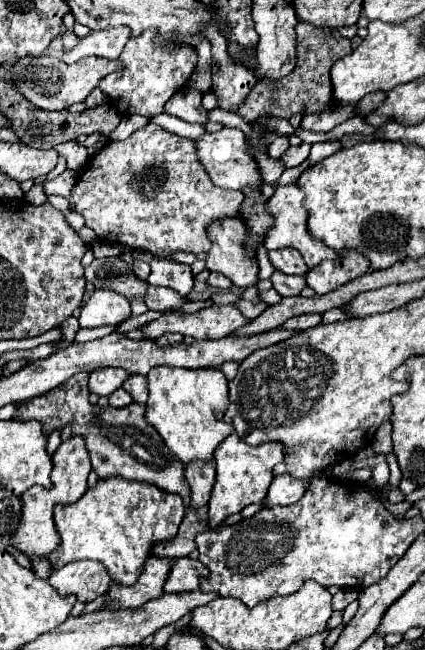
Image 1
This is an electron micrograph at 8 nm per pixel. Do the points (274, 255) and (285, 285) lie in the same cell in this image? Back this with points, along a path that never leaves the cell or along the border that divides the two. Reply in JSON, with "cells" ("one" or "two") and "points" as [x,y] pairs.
{"cells":"two","points":[[274,269],[280,270],[281,272],[283,272],[283,274],[286,275],[304,276]]}

